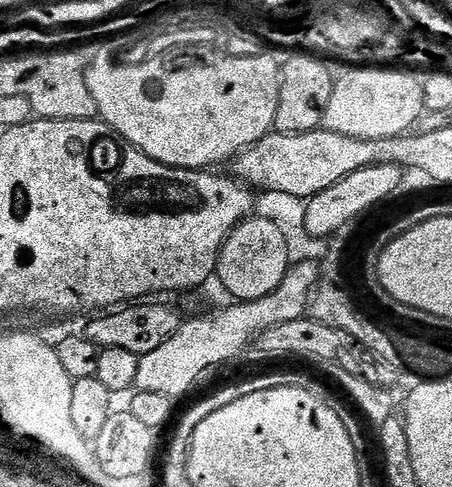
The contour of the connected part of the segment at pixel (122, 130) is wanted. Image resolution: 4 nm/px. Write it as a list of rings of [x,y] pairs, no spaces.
[[[269,54],[264,60],[248,60],[244,56],[236,60],[236,64],[220,64],[220,68],[196,68],[196,72],[180,72],[180,76],[164,76],[164,72],[152,72],[152,68],[112,68],[112,64],[104,64],[104,68],[92,68],[92,89],[96,92],[94,102],[98,109],[99,119],[108,125],[113,133],[116,132],[131,147],[146,153],[151,160],[165,164],[171,168],[190,168],[193,170],[208,170],[211,164],[220,164],[223,160],[231,161],[248,149],[251,144],[257,144],[263,136],[269,135],[276,127],[276,115],[280,105],[280,66],[281,61],[276,56]]]

